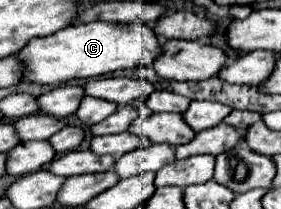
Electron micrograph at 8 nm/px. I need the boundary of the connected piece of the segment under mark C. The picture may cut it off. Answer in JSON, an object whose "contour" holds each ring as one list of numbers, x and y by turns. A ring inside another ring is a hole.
{"contour":[[89,22,71,24,51,36,31,40,23,52,17,52,23,60,23,82,59,86,69,80,87,80,111,74,115,70,149,66,159,56,161,44,155,32,141,22,113,24,113,22]]}

